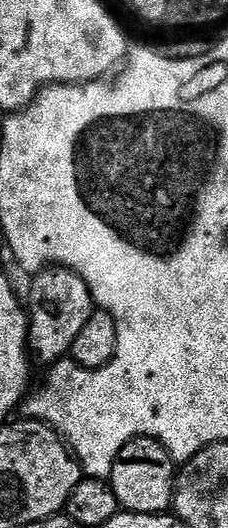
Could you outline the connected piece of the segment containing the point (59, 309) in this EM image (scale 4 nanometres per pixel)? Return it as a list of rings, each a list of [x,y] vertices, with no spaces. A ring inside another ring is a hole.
[[[46,267],[44,271],[32,276],[33,288],[27,299],[29,316],[29,350],[34,360],[42,359],[45,365],[57,365],[61,359],[70,354],[75,345],[75,337],[79,334],[87,317],[95,310],[91,297],[91,289],[87,289],[87,281],[66,267]]]

